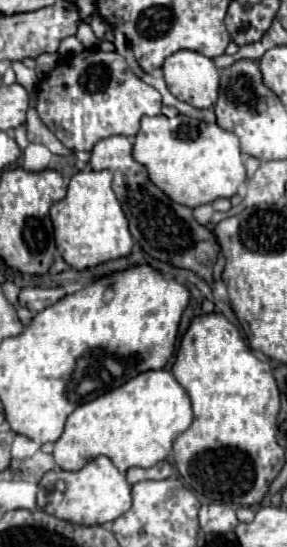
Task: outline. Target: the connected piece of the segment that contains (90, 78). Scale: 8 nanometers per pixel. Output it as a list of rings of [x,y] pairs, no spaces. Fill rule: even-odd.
[[[95,48],[63,58],[59,66],[41,80],[37,92],[41,120],[65,148],[73,150],[91,150],[99,140],[115,134],[135,136],[141,116],[157,116],[161,114],[161,106],[161,94],[137,78],[121,54]]]

